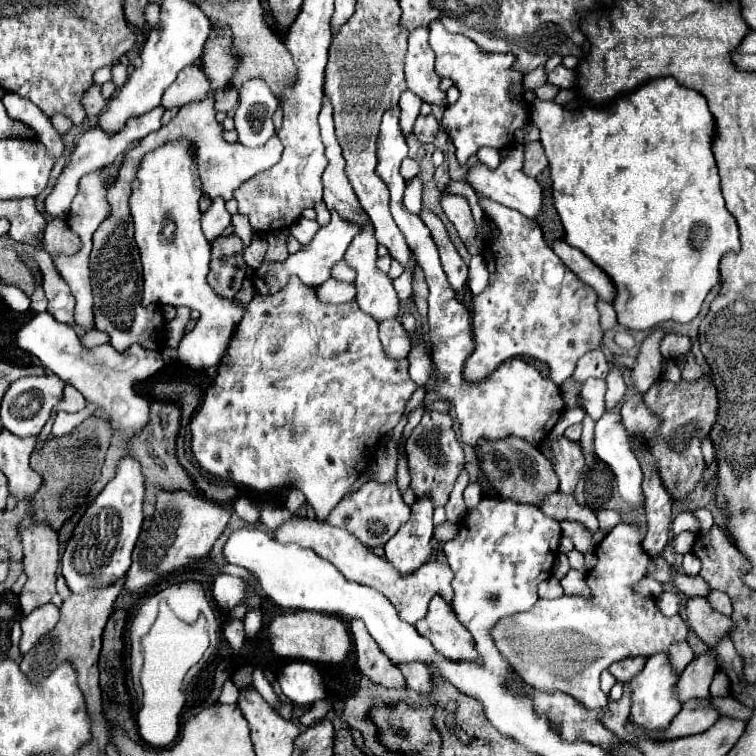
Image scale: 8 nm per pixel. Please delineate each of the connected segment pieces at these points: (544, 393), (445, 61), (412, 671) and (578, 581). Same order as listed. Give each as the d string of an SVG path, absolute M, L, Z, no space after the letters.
M399 108L387 110L387 118L381 120L381 132L377 138L377 174L389 188L389 210L405 236L407 246L413 250L417 264L423 268L427 284L429 284L429 340L433 348L433 364L435 364L435 392L441 400L447 400L459 424L461 440L469 446L475 446L479 438L503 438L503 436L519 436L533 446L539 446L551 428L561 418L563 400L561 390L543 378L537 368L523 362L521 358L511 358L501 364L487 380L481 384L467 384L463 380L463 364L473 352L473 328L471 328L471 314L469 310L455 298L453 290L449 288L447 276L441 268L437 246L423 224L423 220L411 214L403 206L403 190L405 178L399 174L399 166L407 156L407 144L403 132L399 128Z
M439 20L431 22L429 30L431 30L429 44L437 56L435 60L437 74L451 78L453 86L457 86L461 92L455 106L449 108L451 112L443 112L443 120L441 120L447 136L457 148L459 164L465 164L483 146L501 150L513 144L515 130L523 128L531 116L529 104L521 96L515 98L511 94L513 82L523 80L523 72L513 68L515 56L513 54L487 54L467 36L447 32Z
M401 664L399 666L405 680L407 680L407 686L421 692L421 694L431 694L433 692L433 684L431 684L431 674L427 670L425 664Z
M569 570L561 578L561 586L563 586L565 594L583 594L583 596L589 596L589 586L585 584L585 572Z

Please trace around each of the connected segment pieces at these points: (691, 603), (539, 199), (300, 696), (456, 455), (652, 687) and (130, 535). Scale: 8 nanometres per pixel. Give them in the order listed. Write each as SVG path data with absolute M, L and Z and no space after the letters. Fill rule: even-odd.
M691 596L685 600L685 622L707 646L711 646L715 638L729 634L733 624L729 616L715 612L709 602L699 596Z
M517 144L509 152L509 156L499 164L497 170L489 170L485 164L479 164L479 166L471 168L467 180L469 180L469 186L473 186L473 190L483 194L485 198L495 200L495 202L499 202L507 208L517 210L525 218L535 220L543 212L543 190L541 190L541 186L537 184L535 178L529 178L521 172L521 166L523 166L523 146Z
M307 660L287 662L278 675L283 694L293 704L313 704L325 698L323 678L315 664Z
M447 412L423 414L421 422L407 438L405 450L409 458L413 494L417 498L421 498L423 494L429 494L433 500L433 506L445 506L459 472L465 468L465 454L463 454L461 442L453 434L453 418Z
M655 654L651 658L647 658L645 668L631 680L631 690L633 690L633 708L629 718L639 724L645 726L649 730L659 730L669 726L669 722L675 718L675 714L681 710L681 702L675 698L673 694L673 684L677 682L677 674L669 664L667 654ZM635 684L641 684L635 688Z
M127 454L121 456L119 464L117 464L117 474L115 478L99 492L99 496L87 506L83 518L79 520L79 524L73 530L71 540L65 546L65 554L63 554L63 578L69 586L69 590L73 594L83 594L89 588L101 588L101 586L109 586L113 582L117 582L121 576L127 574L129 566L131 566L131 552L133 546L137 542L139 530L141 530L141 522L143 522L143 500L145 500L145 476L141 472L141 464L135 456Z

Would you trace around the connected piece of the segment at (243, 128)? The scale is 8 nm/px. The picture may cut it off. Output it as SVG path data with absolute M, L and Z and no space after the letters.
M261 78L243 82L239 88L239 106L235 110L235 130L239 132L239 142L251 148L265 144L275 134L271 116L277 108L279 102L271 96L267 82Z

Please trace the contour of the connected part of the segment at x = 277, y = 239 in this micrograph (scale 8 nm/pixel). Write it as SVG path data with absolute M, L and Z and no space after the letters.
M275 230L275 232L267 234L267 240L269 240L269 250L265 254L267 262L283 262L289 256L287 246L285 246L287 234L289 234L289 230Z

